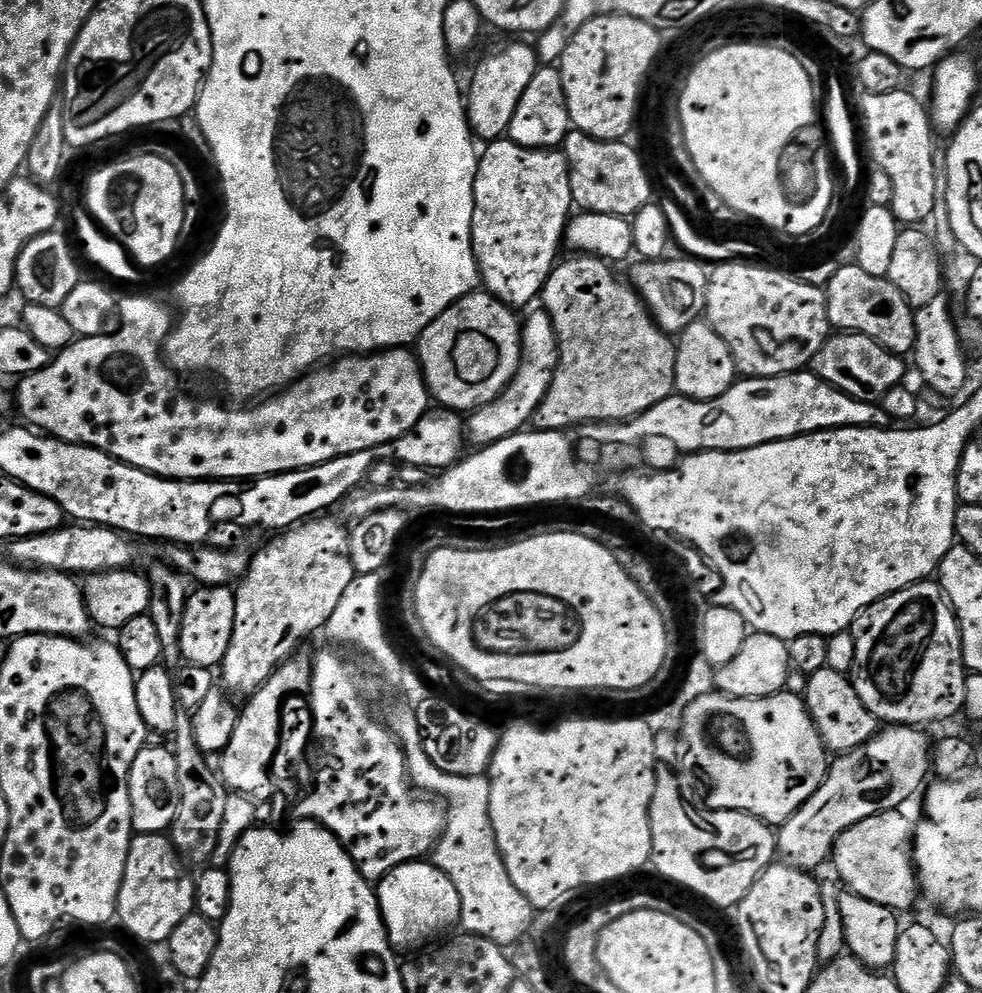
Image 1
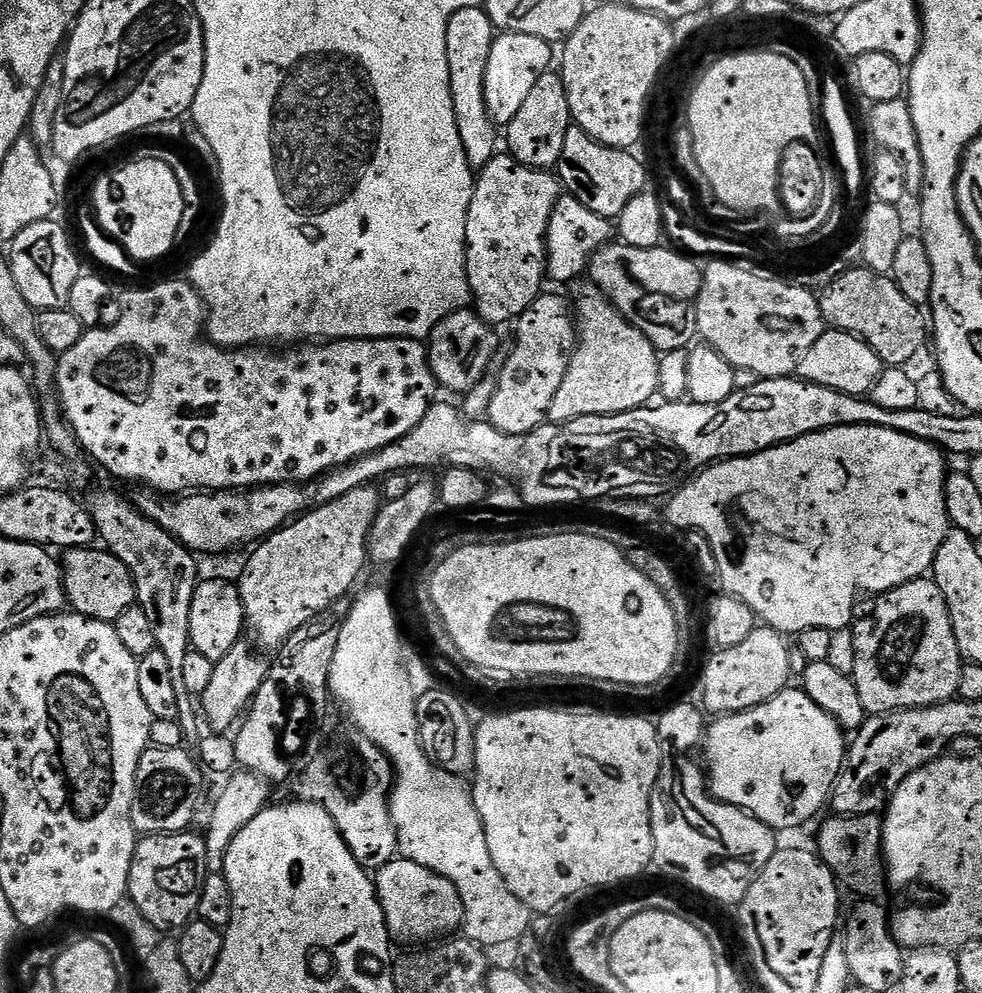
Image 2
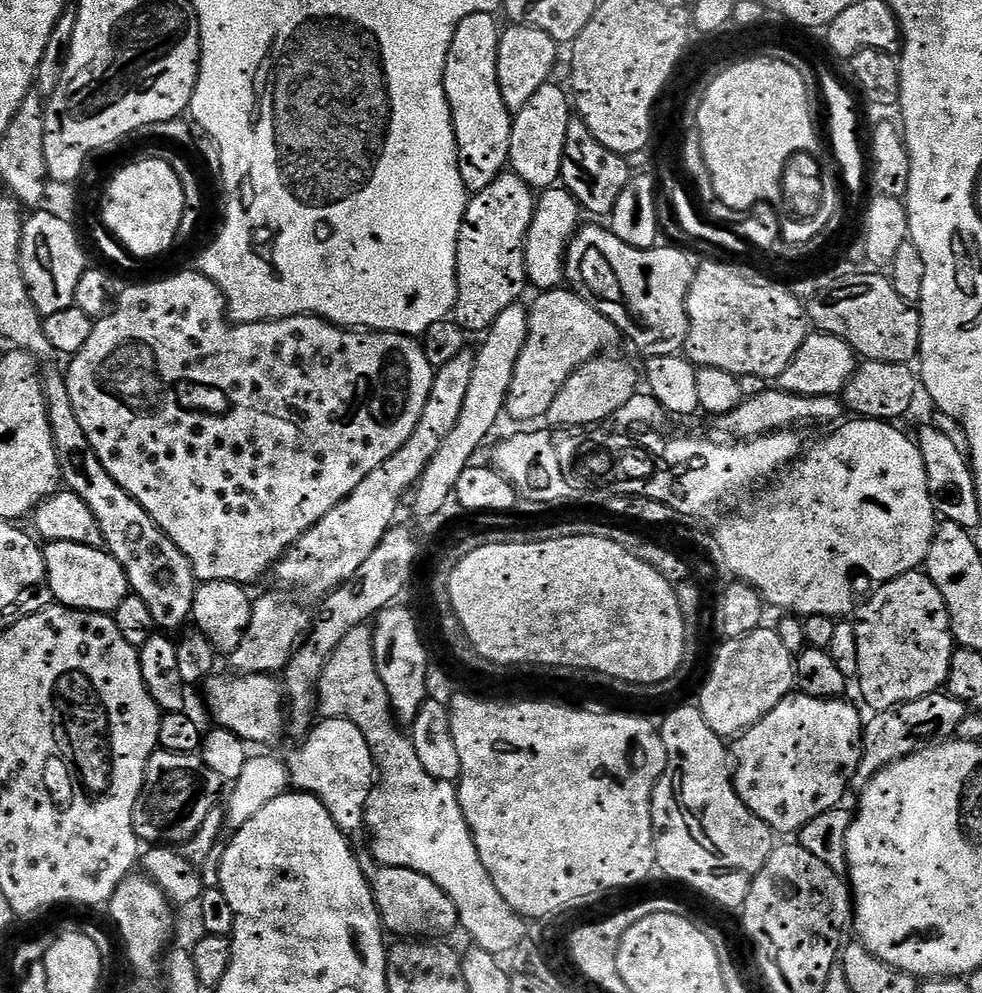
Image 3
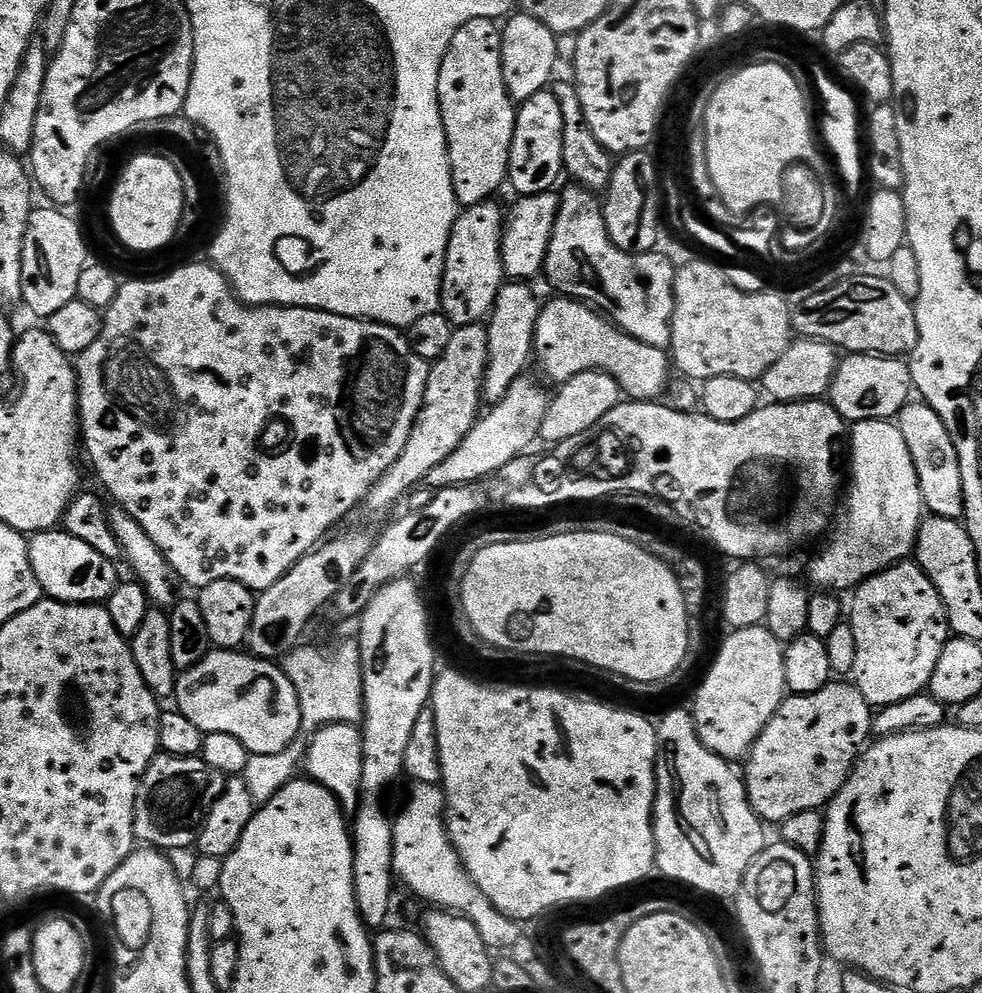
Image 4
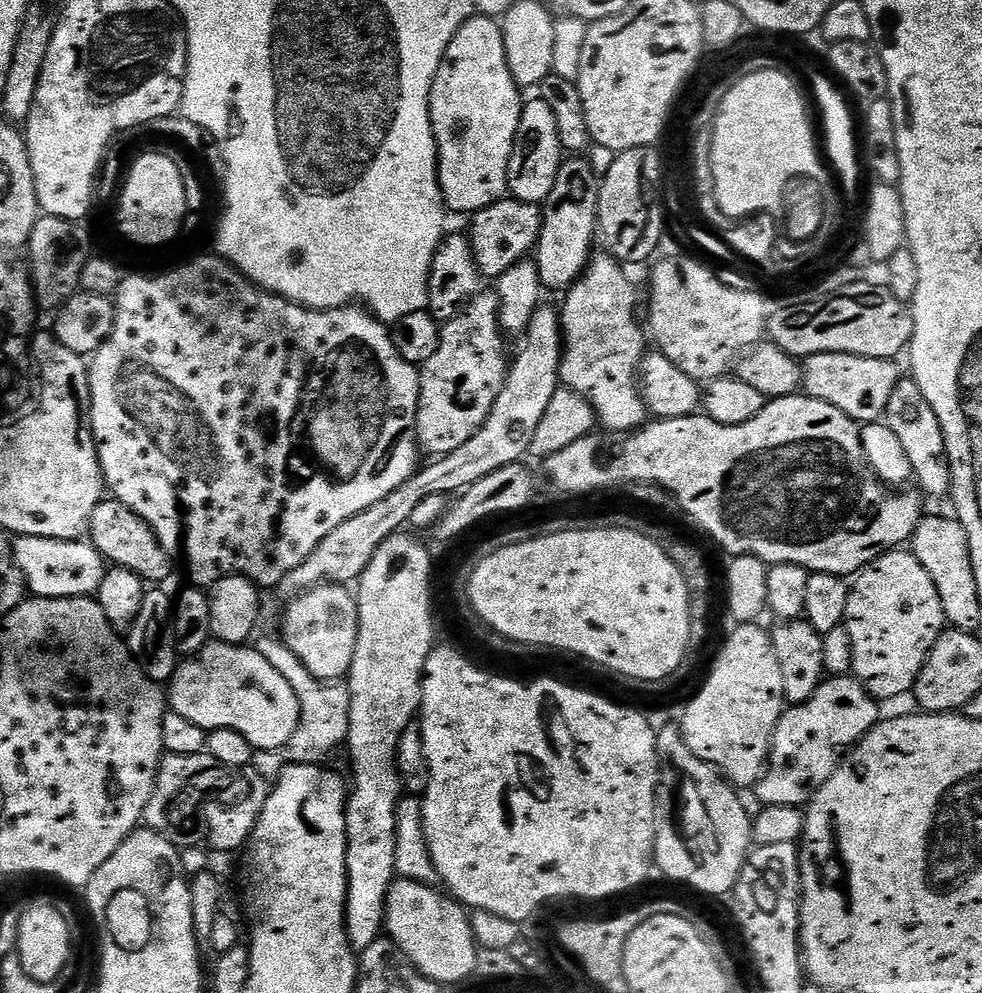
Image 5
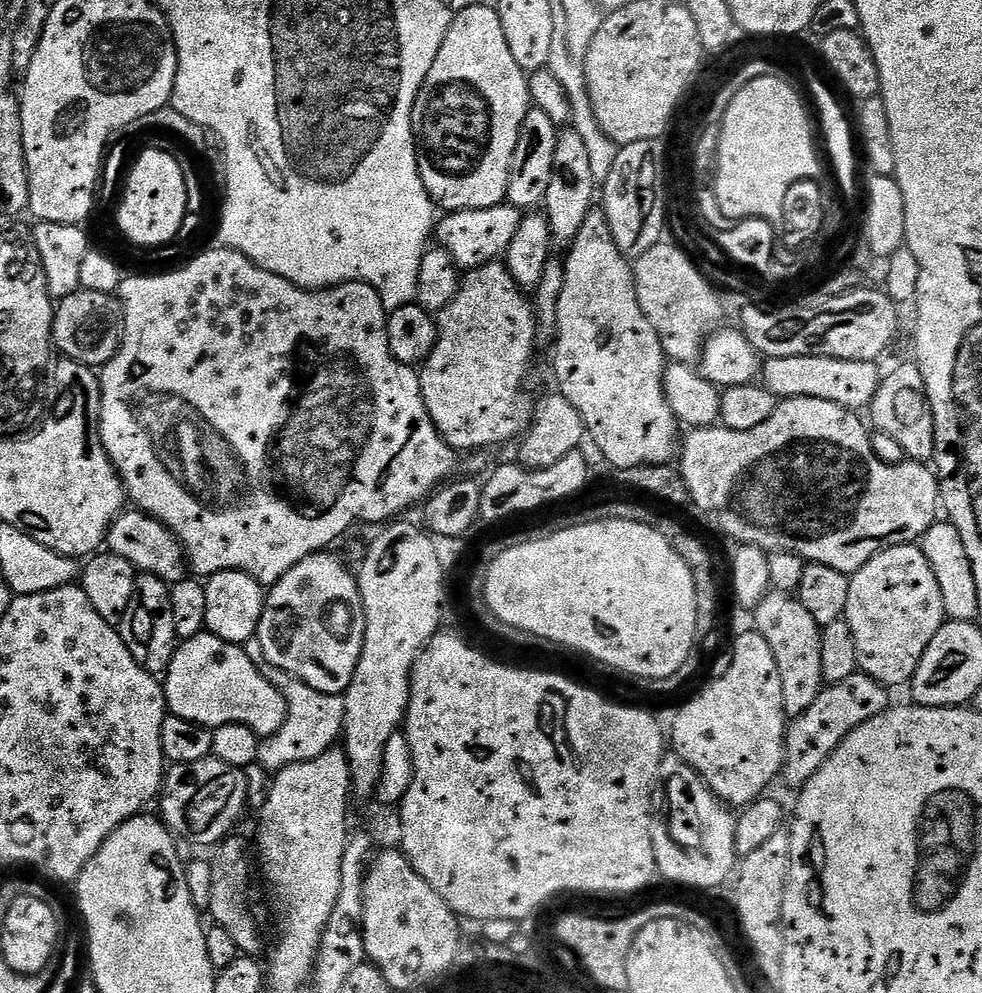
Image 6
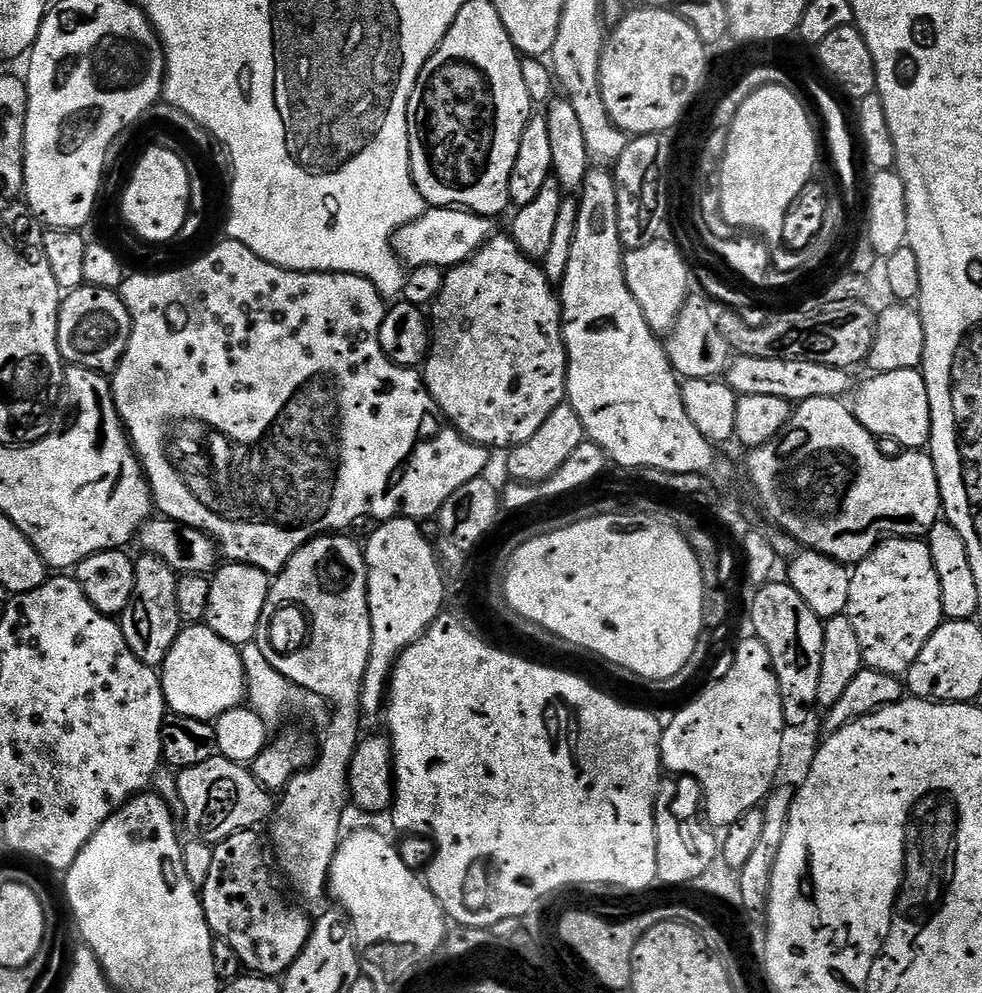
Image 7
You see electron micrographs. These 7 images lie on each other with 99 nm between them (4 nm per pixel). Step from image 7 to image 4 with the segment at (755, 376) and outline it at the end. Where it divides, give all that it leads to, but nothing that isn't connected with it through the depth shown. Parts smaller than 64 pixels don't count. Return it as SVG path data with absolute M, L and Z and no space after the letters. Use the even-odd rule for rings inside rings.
M858 352L845 355L837 363L827 399L846 422L895 421L913 396L912 369L907 359L895 356L869 356L866 352Z

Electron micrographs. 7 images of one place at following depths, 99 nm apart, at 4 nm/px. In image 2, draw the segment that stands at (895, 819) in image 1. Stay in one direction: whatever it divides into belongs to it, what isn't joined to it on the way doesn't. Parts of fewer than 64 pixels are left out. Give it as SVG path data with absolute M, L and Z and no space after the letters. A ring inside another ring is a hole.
M839 814L829 815L829 820L820 828L816 836L815 851L818 853L825 866L831 870L837 881L845 889L857 892L860 898L876 898L883 888L886 888L886 861L882 851L882 820L879 815L870 816L842 816Z

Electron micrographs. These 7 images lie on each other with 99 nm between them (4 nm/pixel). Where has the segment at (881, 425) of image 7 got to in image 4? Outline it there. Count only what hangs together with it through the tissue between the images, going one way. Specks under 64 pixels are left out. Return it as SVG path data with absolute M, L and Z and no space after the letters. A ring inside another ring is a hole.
M910 402L900 411L898 427L902 438L906 438L910 458L914 458L914 470L918 470L918 482L925 509L933 516L963 521L962 466L958 466L958 450L942 418L938 418L938 414L929 404Z

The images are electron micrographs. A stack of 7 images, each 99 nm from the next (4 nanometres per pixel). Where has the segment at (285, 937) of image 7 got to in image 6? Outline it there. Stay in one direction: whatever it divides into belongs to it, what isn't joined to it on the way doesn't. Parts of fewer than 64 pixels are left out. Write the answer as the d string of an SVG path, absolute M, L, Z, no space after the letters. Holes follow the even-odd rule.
M237 834L229 835L227 838L215 845L216 857L211 857L212 865L212 885L210 886L210 906L207 911L213 916L215 927L227 930L230 938L234 938L234 946L238 946L241 954L259 957L260 951L264 948L264 940L260 937L260 928L256 925L256 920L252 917L252 908L248 905L248 887L252 884L252 864L254 868L254 856L248 853L248 844Z

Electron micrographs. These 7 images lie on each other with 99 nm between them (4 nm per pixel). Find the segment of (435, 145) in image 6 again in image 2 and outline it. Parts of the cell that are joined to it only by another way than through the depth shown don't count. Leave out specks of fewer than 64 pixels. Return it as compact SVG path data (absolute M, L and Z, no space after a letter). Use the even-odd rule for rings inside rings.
M483 7L458 10L446 26L446 58L450 70L450 94L454 98L454 114L458 134L466 150L468 164L479 170L497 155L496 132L486 106L486 62L490 62L490 46L496 40L498 29Z

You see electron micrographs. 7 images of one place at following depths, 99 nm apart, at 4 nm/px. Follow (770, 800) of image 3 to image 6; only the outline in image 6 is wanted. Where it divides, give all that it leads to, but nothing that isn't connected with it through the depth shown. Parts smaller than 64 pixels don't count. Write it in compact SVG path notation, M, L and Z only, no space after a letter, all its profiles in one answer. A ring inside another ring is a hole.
M862 671L850 674L843 682L829 684L820 689L818 698L810 705L806 714L795 717L787 725L784 738L784 766L782 769L783 779L788 779L795 786L802 786L834 754L834 750L847 736L862 722L882 714L890 706L889 689L870 678Z

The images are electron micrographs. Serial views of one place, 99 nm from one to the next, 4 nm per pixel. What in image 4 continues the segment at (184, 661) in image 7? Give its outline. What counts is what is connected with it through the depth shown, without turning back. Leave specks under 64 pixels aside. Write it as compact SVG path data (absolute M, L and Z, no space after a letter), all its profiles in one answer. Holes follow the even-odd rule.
M213 650L198 666L179 673L174 693L175 707L207 734L234 734L253 756L273 756L297 743L301 735L298 694L279 663L262 660L244 650Z

